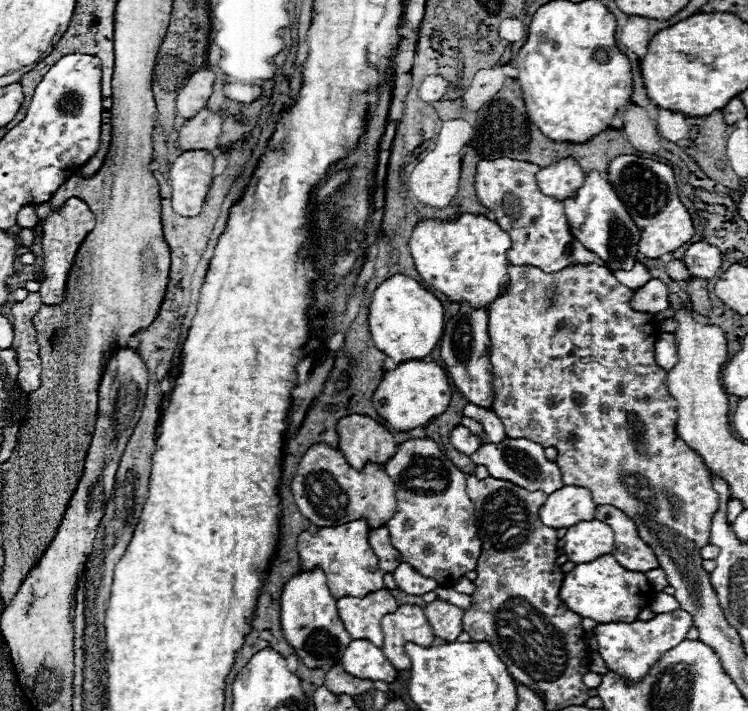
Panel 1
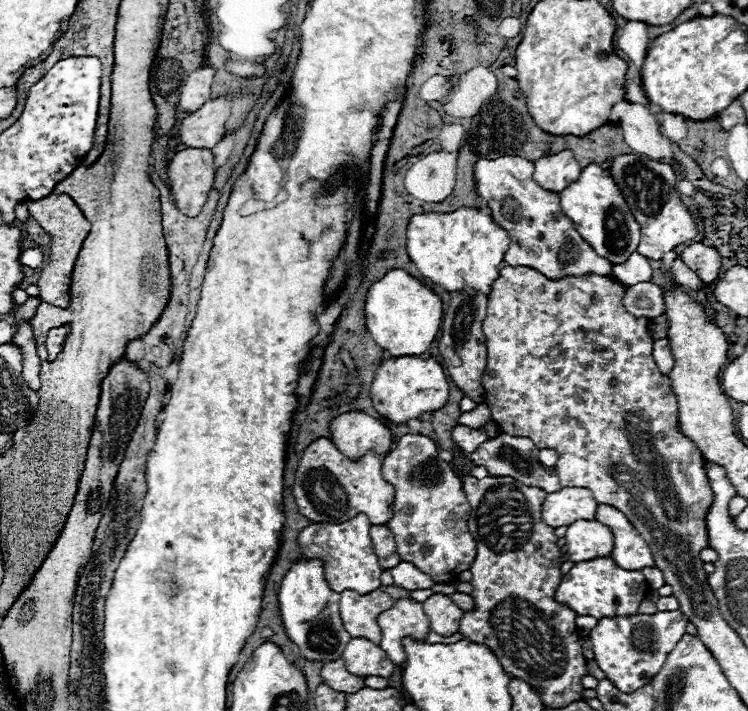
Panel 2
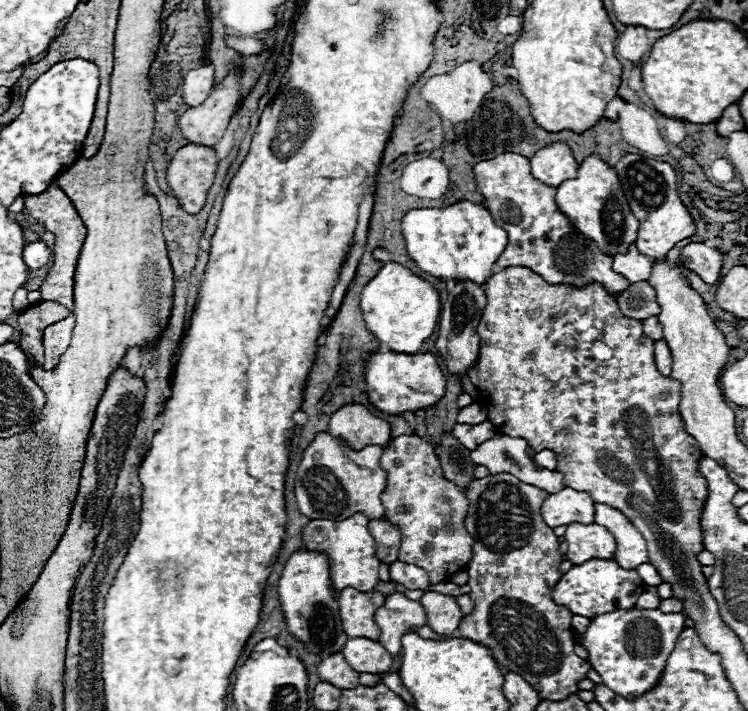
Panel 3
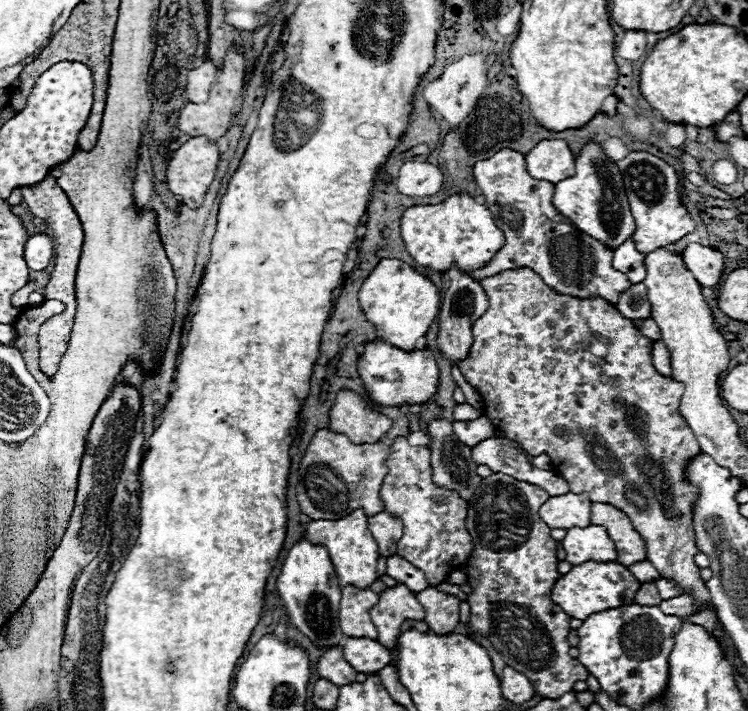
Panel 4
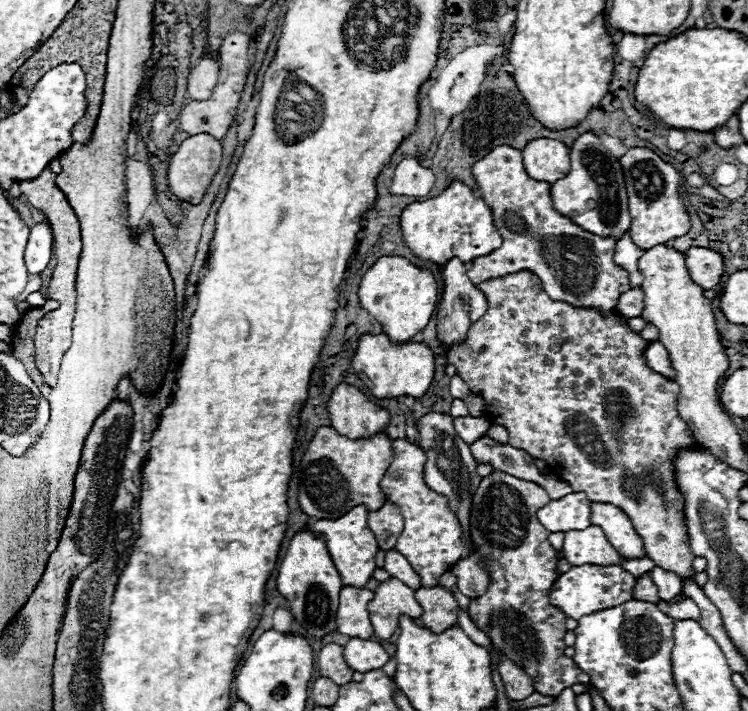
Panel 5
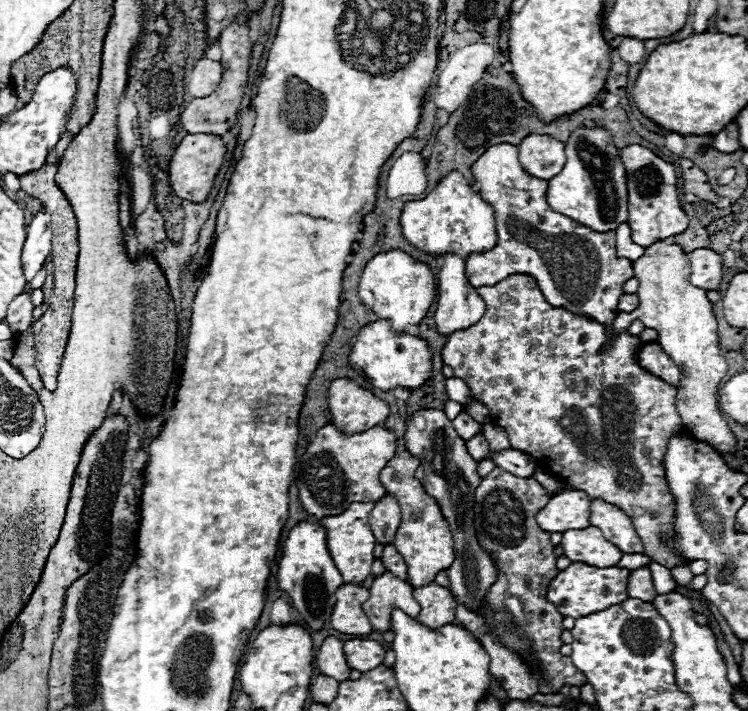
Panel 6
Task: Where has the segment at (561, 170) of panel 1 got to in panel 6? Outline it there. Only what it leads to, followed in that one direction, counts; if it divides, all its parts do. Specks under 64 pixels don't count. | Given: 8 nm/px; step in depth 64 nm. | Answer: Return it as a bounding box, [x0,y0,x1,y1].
[518,134,566,180]

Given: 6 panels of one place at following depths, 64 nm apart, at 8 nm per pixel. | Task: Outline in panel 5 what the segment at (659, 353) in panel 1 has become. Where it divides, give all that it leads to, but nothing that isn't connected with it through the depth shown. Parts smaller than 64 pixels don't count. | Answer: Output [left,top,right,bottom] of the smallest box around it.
[644,340,676,380]

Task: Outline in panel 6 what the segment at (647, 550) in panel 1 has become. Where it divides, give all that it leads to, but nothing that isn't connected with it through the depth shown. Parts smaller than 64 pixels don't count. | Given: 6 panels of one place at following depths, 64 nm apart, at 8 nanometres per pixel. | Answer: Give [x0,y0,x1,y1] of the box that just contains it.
[590,498,644,552]

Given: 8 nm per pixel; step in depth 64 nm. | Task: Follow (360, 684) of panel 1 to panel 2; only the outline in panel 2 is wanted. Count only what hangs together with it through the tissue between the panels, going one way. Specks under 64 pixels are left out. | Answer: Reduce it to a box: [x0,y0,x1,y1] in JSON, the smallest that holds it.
[320,658,364,692]

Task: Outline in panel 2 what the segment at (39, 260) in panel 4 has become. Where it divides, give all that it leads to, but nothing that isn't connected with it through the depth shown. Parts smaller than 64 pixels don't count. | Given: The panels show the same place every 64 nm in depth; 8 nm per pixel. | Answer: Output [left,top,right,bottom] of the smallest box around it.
[20,246,48,268]

